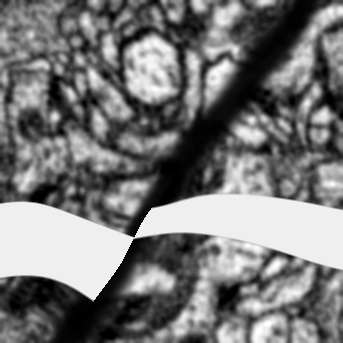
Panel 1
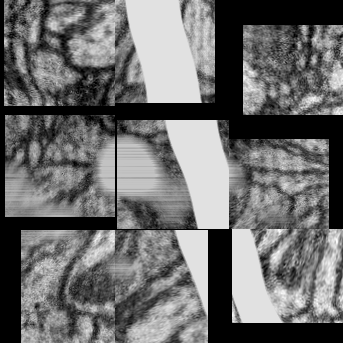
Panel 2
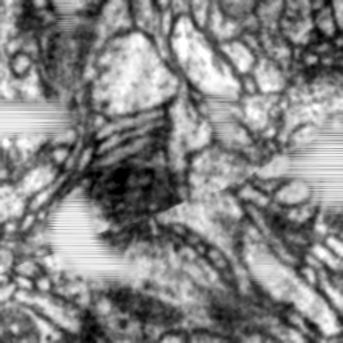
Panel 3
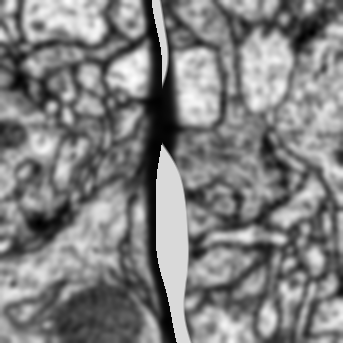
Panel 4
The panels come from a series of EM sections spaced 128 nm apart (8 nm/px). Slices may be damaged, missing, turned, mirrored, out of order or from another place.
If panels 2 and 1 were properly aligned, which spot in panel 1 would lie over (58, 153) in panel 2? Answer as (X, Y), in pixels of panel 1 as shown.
(96, 209)

